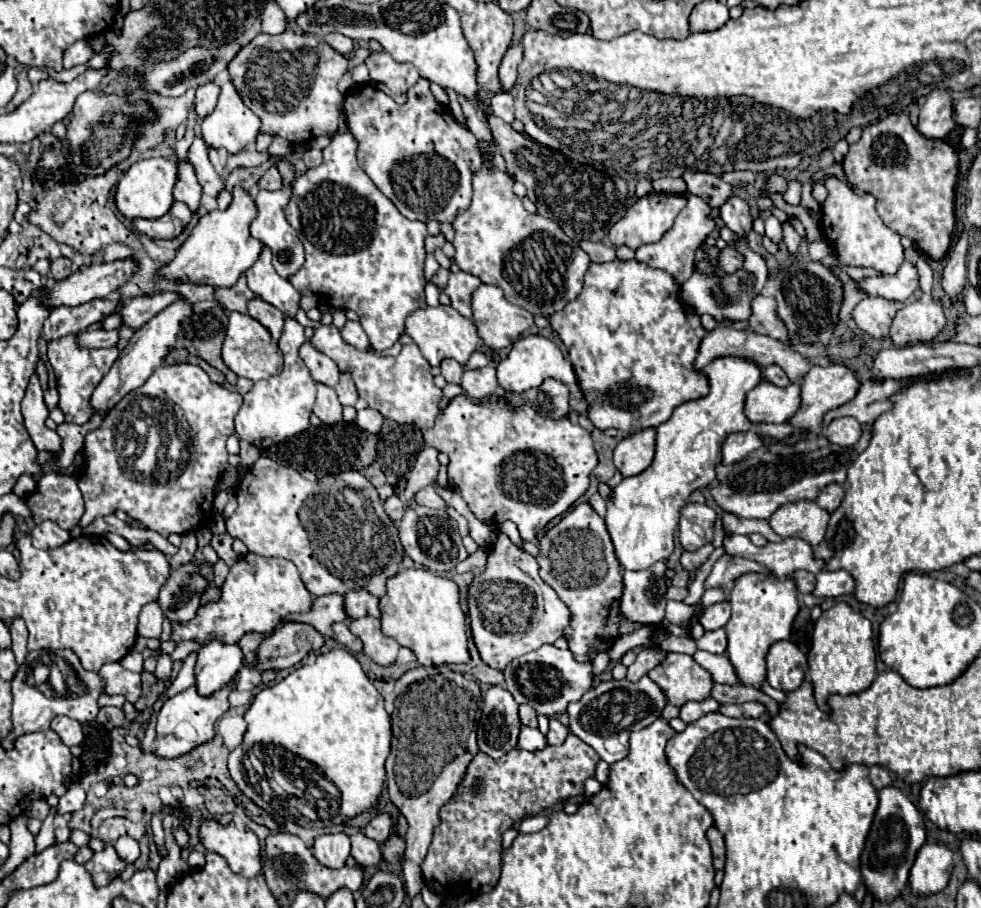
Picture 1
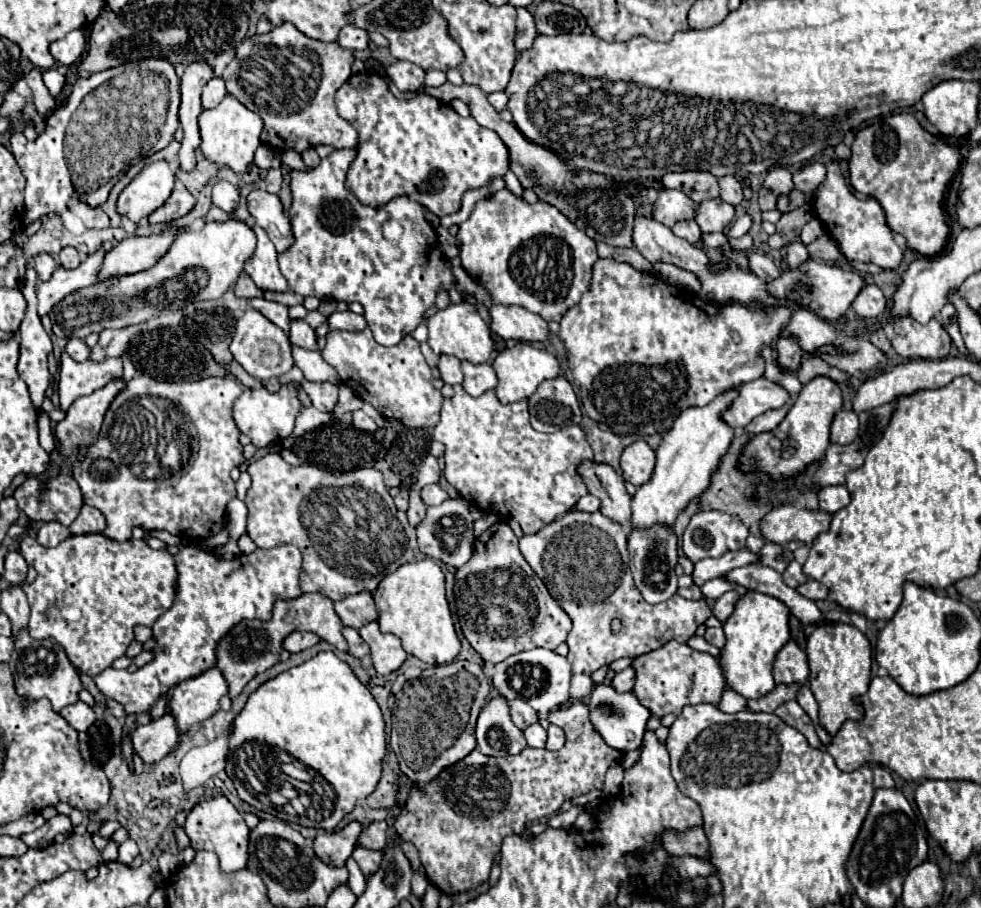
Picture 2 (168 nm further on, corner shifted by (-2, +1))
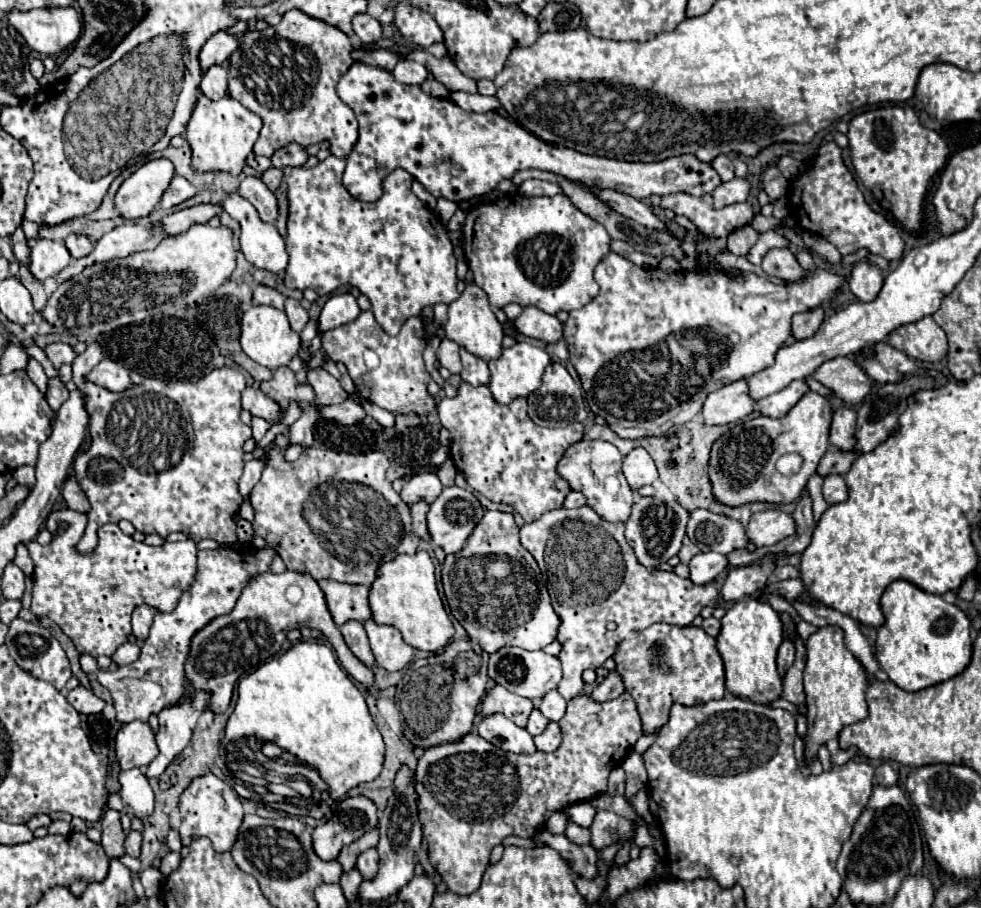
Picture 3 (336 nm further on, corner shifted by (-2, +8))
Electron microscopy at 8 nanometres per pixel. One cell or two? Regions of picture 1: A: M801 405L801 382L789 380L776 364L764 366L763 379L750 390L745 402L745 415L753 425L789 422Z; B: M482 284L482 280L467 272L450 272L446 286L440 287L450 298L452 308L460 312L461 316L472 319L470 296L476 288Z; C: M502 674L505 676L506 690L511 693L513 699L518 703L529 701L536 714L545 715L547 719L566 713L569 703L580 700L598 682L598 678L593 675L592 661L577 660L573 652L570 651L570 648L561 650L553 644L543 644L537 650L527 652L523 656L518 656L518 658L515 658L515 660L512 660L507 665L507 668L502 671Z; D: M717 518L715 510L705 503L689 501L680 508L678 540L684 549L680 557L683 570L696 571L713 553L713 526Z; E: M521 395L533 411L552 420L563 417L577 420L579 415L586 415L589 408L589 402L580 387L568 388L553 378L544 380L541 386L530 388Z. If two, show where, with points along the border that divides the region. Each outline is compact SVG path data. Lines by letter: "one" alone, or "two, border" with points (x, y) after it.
A: two, border (763, 379), (777, 386), (785, 386), (791, 380)
B: one
C: one
D: two, border (711, 541), (704, 543), (694, 550), (684, 550)
E: two, border (571, 388), (569, 402), (566, 416)

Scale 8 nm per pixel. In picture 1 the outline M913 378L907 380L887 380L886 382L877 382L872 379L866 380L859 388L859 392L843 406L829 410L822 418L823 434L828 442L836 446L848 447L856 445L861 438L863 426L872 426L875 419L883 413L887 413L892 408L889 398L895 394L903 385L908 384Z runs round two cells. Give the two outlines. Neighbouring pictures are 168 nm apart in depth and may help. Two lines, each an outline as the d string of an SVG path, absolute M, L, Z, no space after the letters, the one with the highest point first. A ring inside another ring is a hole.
M913 378L907 380L887 380L877 382L866 380L859 388L859 392L843 406L829 410L822 418L822 429L827 428L836 418L853 417L863 426L872 426L875 419L892 408L889 398L903 385L908 384Z
M846 416L831 421L829 426L824 428L823 434L831 444L848 447L857 444L859 438L861 438L862 429L863 425L859 421Z

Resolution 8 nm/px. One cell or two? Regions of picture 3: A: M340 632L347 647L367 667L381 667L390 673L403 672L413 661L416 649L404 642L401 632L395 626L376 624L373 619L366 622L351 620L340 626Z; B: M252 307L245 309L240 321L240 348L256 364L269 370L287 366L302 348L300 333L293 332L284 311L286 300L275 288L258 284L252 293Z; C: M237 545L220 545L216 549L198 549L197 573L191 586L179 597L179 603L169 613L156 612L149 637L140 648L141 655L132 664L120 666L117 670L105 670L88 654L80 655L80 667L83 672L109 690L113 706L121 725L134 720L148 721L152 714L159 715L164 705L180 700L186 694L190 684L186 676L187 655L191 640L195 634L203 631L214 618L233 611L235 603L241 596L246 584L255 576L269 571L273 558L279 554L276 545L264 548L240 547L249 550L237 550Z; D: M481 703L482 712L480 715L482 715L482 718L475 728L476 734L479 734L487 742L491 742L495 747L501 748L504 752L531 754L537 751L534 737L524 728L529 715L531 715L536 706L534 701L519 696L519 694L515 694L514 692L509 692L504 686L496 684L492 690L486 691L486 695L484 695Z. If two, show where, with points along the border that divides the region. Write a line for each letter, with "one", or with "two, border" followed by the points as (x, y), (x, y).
A: two, border (362, 623), (375, 660), (375, 666)
B: two, border (253, 305), (264, 304), (283, 311)
C: one
D: two, border (482, 716), (491, 712), (499, 712), (506, 715), (520, 727), (523, 727)

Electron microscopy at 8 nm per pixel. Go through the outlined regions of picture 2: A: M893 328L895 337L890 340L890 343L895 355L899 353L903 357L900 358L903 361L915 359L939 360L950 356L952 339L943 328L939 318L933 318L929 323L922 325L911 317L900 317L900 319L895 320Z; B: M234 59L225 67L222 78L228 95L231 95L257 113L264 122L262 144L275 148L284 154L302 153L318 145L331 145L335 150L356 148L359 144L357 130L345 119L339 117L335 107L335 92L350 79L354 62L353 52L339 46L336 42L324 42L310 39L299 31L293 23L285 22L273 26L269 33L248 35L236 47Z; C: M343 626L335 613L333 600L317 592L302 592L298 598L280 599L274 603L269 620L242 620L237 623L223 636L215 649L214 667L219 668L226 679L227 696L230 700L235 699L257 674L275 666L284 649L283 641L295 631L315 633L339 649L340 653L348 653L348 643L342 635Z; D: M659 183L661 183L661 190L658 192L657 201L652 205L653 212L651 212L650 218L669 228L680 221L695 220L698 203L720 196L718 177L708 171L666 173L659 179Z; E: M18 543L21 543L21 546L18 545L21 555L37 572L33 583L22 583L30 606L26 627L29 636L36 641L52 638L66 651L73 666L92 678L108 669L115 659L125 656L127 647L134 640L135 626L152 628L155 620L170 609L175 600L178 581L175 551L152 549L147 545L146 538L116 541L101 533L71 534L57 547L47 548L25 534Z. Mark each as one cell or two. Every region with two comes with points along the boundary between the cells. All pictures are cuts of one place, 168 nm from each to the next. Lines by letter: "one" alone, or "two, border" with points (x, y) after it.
A: one
B: one
C: one
D: two, border (661, 190), (663, 188), (681, 190), (697, 203)
E: one

